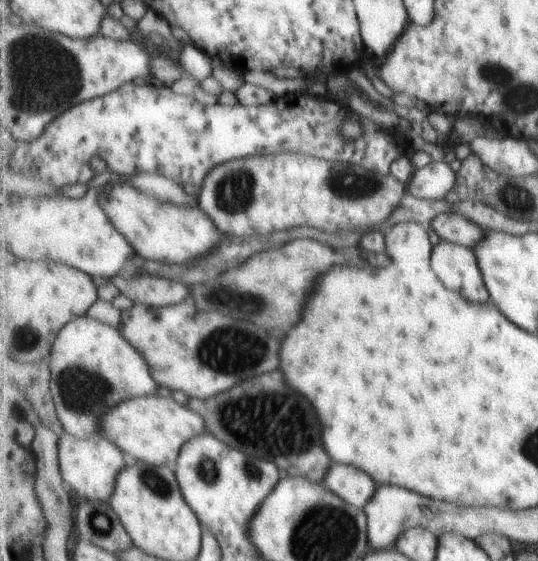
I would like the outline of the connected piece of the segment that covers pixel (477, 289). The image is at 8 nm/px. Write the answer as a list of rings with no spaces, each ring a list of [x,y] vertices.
[[[440,239],[433,248],[430,266],[447,287],[457,290],[463,298],[473,300],[473,302],[489,302],[490,293],[485,285],[484,273],[479,268],[479,262],[477,262],[473,248]]]

